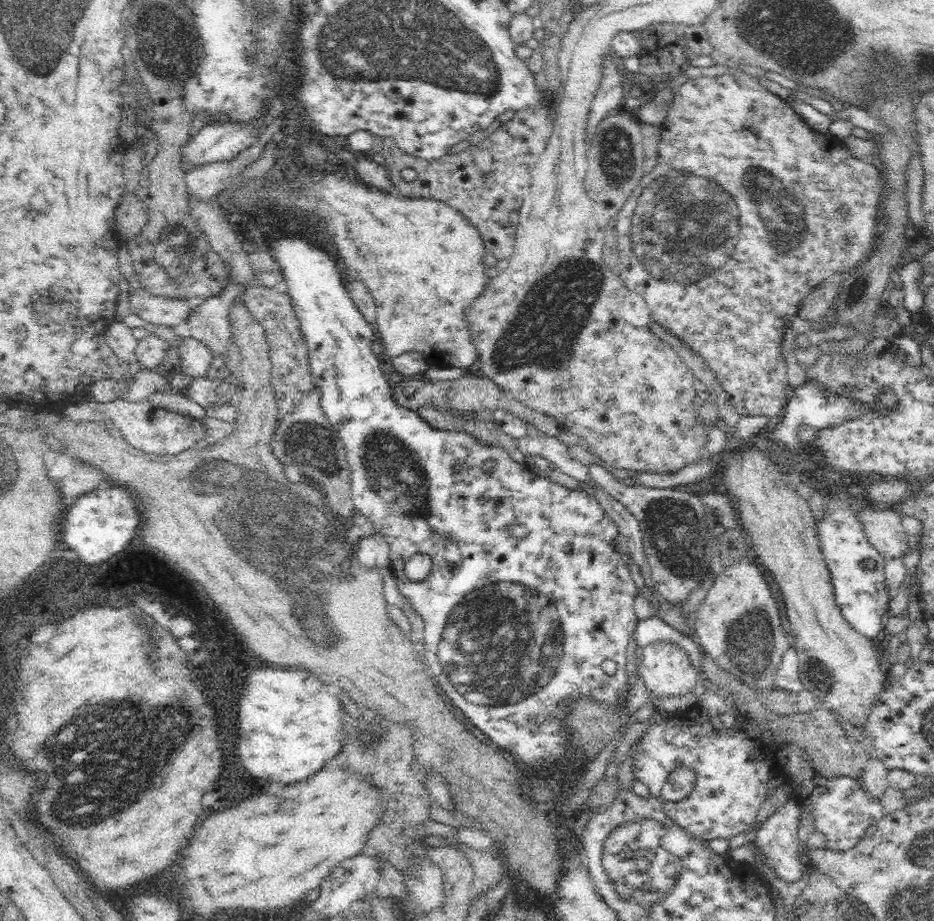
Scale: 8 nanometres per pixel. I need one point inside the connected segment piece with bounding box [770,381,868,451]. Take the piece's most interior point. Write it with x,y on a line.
813,405

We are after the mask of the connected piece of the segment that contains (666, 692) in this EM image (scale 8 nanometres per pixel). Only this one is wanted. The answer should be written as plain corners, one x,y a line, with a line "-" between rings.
676,643
650,645
638,661
637,676
642,677
651,698
685,697
694,692
700,674
690,656

